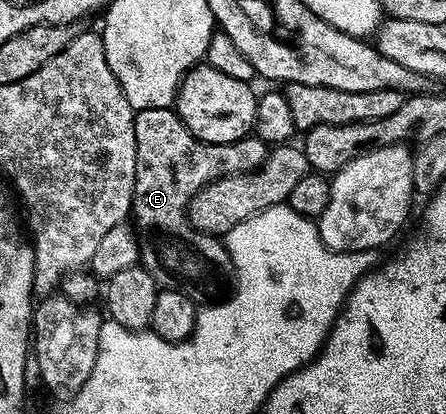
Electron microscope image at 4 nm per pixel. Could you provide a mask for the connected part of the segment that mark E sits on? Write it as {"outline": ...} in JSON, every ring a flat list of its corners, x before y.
{"outline":[[152,107,136,112,133,117,137,160,131,215,134,220,137,218,138,232,158,231,173,238,170,247,161,247,161,239,157,235,142,238,139,263,153,274,153,279,164,290,182,291,194,301,218,302,226,296,234,282,233,262,218,236,206,235,190,225,187,208,189,202,216,179,257,170,265,161,267,147,256,137,246,137,234,143,201,143,201,151,193,151,195,140,192,133,180,119,165,119,165,115,166,108]]}

